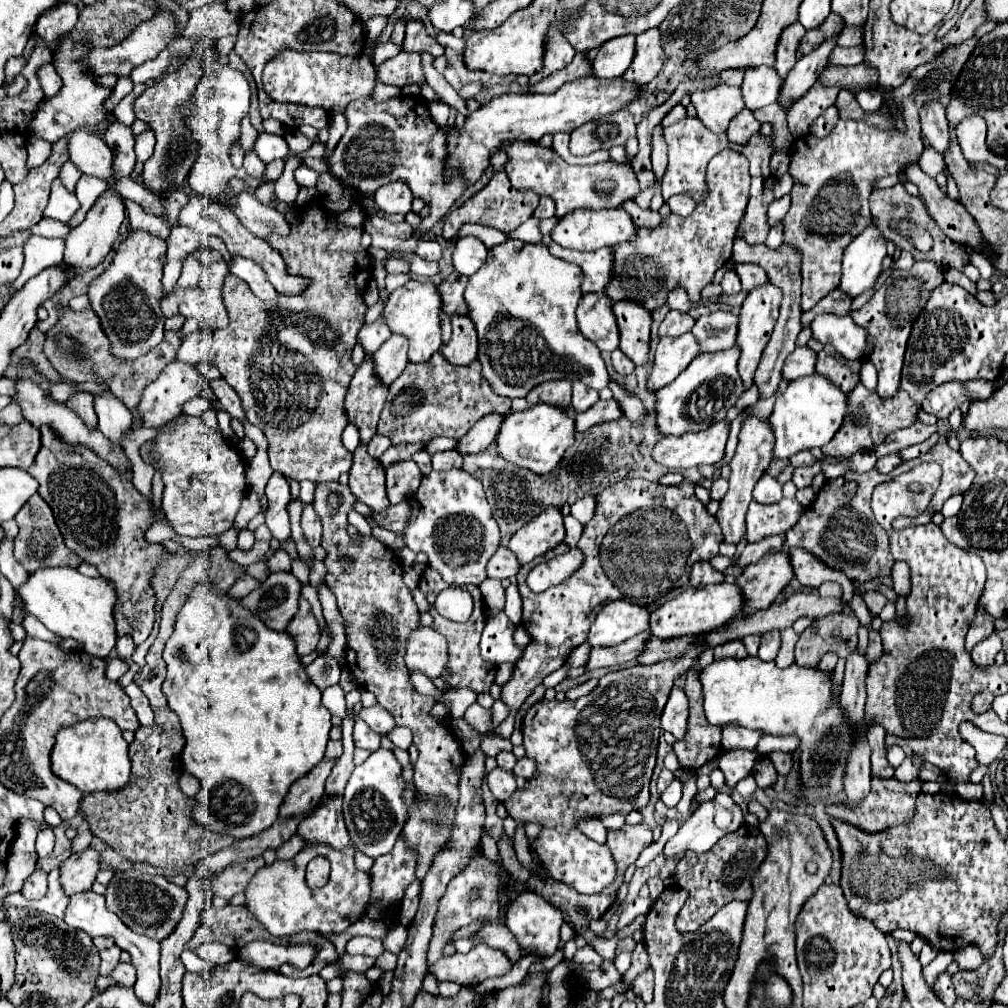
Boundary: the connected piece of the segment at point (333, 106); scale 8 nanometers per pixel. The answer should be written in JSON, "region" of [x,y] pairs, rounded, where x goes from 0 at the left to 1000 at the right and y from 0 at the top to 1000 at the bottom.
{"region":[[[283,51],[279,57],[267,61],[261,70],[261,86],[273,100],[318,106],[328,114],[340,112],[348,100],[367,94],[373,83],[373,68],[360,52],[347,57],[334,53]]]}

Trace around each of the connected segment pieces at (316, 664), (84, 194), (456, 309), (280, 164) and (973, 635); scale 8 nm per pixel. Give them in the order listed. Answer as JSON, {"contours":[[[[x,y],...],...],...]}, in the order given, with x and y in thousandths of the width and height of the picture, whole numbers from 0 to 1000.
{"contours":[[[[326,650],[314,652],[311,658],[307,658],[307,660],[303,662],[303,666],[305,666],[305,672],[307,672],[318,686],[324,684],[324,682],[328,682],[328,680],[334,680],[336,668],[338,668],[334,654],[326,652]]],[[[84,173],[80,175],[74,187],[74,194],[80,204],[76,211],[72,213],[72,217],[66,219],[70,227],[76,225],[84,217],[86,209],[88,209],[96,196],[106,188],[107,184],[103,179]]],[[[451,269],[434,285],[438,293],[438,309],[443,313],[463,313],[459,289],[463,283],[463,275],[453,273]]],[[[273,159],[266,163],[267,163],[267,172],[262,173],[262,179],[263,181],[266,181],[266,180],[274,181],[280,173],[283,160]]],[[[971,600],[969,602],[969,608],[967,608],[967,614],[963,616],[959,634],[957,634],[957,642],[965,644],[965,640],[969,636],[975,636],[977,632],[981,632],[981,628],[985,628],[985,614],[977,608],[977,602]]]]}

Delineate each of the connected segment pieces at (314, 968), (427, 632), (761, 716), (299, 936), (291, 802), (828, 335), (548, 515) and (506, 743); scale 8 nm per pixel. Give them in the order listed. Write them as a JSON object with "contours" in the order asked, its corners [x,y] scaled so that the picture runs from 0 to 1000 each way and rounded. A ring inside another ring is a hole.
{"contours":[[[[326,938],[326,941],[318,941],[318,945],[314,947],[314,953],[311,953],[311,957],[307,957],[305,961],[297,963],[297,961],[287,961],[287,969],[305,969],[309,965],[314,965],[316,961],[320,961],[324,955],[334,955],[336,947],[332,943],[330,938]]],[[[414,622],[406,634],[404,634],[404,648],[402,658],[406,666],[418,666],[428,676],[438,670],[438,664],[441,662],[441,632],[430,626],[428,622]]],[[[753,652],[739,654],[715,654],[697,662],[693,668],[697,682],[697,701],[699,711],[705,719],[733,719],[741,723],[759,725],[765,729],[791,729],[795,733],[795,773],[797,781],[791,785],[797,793],[813,793],[814,789],[834,789],[836,787],[836,763],[838,743],[842,743],[842,719],[838,719],[836,707],[830,703],[830,695],[824,695],[824,668],[813,664],[795,664],[785,660],[773,664],[767,656],[755,656]]],[[[225,898],[221,902],[213,902],[213,900],[207,900],[199,906],[199,916],[195,920],[195,924],[191,926],[191,930],[186,934],[186,939],[188,941],[195,941],[199,936],[203,934],[219,934],[223,938],[227,938],[229,941],[239,941],[243,939],[247,934],[251,932],[261,932],[261,934],[269,934],[269,936],[291,936],[291,934],[314,934],[314,938],[322,938],[322,930],[311,926],[311,924],[297,924],[297,926],[291,926],[289,932],[287,930],[271,930],[255,912],[253,908],[249,908],[241,898],[235,900],[235,898]]],[[[320,753],[316,759],[313,759],[309,763],[307,769],[299,771],[293,779],[289,779],[283,797],[279,799],[279,811],[289,811],[291,807],[303,807],[307,803],[311,803],[311,799],[314,799],[320,791],[320,783],[322,783],[322,775],[330,763],[332,755],[330,753]]],[[[842,313],[838,314],[809,314],[805,320],[807,336],[816,342],[826,342],[828,348],[840,356],[856,356],[860,330],[852,322],[846,320]]],[[[545,503],[541,509],[533,511],[533,515],[525,517],[521,525],[515,525],[507,533],[503,543],[511,549],[515,561],[523,561],[531,553],[559,539],[559,533],[561,533],[559,511],[553,503]]],[[[481,729],[479,737],[477,737],[477,743],[481,743],[481,747],[485,747],[485,751],[491,751],[497,745],[507,745],[507,741],[509,739],[505,733],[495,733],[495,731],[487,731],[487,729]]]]}

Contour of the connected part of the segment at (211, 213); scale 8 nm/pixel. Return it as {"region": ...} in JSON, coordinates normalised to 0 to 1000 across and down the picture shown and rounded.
{"region":[[[191,193],[191,195],[188,197],[188,201],[180,207],[180,211],[178,211],[178,221],[189,225],[191,229],[219,235],[219,237],[223,239],[227,251],[237,253],[237,255],[245,255],[245,257],[253,259],[255,263],[259,263],[261,269],[265,271],[267,281],[269,281],[277,291],[297,291],[299,287],[303,287],[303,281],[305,281],[305,279],[303,279],[301,275],[291,275],[291,273],[287,273],[287,271],[283,269],[283,261],[281,261],[279,253],[277,253],[273,247],[269,247],[269,245],[265,243],[265,239],[261,239],[261,237],[257,237],[257,235],[251,235],[251,231],[247,231],[247,229],[235,219],[233,211],[231,211],[227,205],[223,205],[219,197],[213,197],[213,199],[211,199],[209,195]]]}

